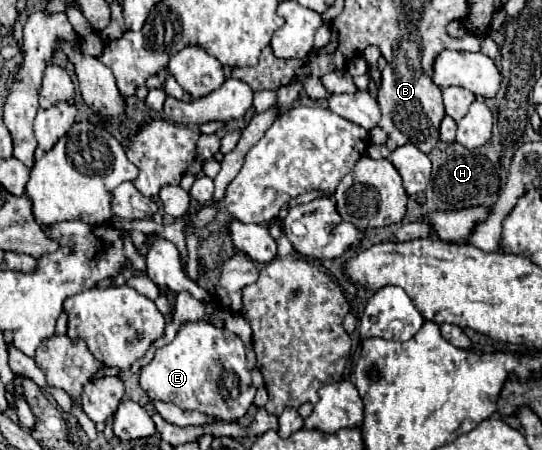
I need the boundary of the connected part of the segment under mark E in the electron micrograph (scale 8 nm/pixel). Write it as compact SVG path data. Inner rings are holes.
M205 320L183 324L177 338L155 352L155 358L141 368L141 388L151 400L165 400L183 410L197 410L221 422L243 418L255 398L241 338Z

